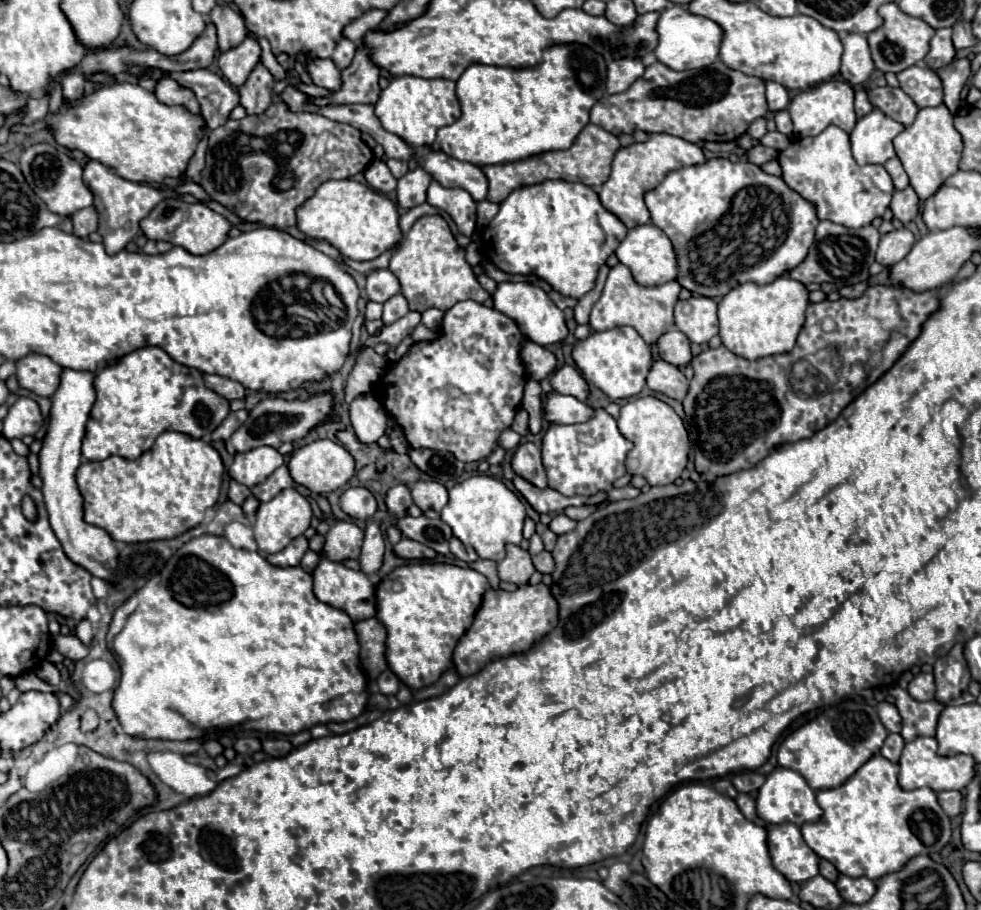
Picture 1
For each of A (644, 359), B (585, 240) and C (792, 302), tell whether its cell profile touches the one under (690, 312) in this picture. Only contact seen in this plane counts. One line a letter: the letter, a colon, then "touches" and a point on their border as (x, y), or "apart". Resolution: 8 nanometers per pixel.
A: apart
B: apart
C: touches (717, 317)

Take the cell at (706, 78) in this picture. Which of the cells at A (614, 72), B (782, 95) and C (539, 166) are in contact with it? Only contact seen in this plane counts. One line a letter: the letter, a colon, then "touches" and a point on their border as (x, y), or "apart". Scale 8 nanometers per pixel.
A: touches (630, 85)
B: touches (766, 98)
C: touches (603, 128)

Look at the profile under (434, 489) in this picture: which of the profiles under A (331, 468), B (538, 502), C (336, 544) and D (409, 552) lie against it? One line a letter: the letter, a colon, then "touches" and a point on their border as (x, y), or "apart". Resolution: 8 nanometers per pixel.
A: apart
B: apart
C: apart
D: apart

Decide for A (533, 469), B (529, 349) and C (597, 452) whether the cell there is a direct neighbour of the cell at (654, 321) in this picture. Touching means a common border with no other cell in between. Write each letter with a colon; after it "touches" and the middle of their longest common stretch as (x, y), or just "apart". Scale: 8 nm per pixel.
A: apart
B: apart
C: apart

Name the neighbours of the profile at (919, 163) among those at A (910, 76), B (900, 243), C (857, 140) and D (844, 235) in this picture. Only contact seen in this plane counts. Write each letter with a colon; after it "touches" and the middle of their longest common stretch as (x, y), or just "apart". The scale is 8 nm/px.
A: touches (931, 106)
B: apart
C: touches (893, 140)
D: apart

